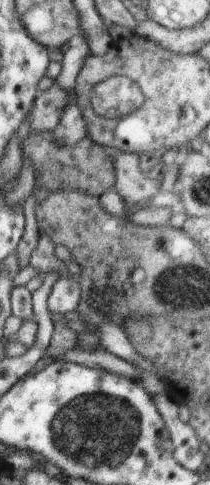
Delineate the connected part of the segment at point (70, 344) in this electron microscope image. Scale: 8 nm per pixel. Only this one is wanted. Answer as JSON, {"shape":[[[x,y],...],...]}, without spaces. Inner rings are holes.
{"shape":[[[52,314],[50,316],[54,333],[52,334],[52,340],[50,346],[46,350],[46,354],[42,357],[32,370],[29,370],[26,374],[32,374],[32,372],[38,372],[38,370],[44,370],[46,366],[53,362],[55,356],[59,356],[71,349],[76,349],[78,346],[78,335],[74,330],[68,326],[65,316],[60,314]]]}

